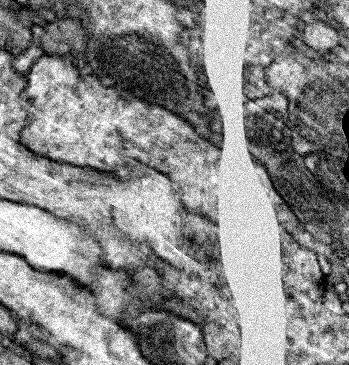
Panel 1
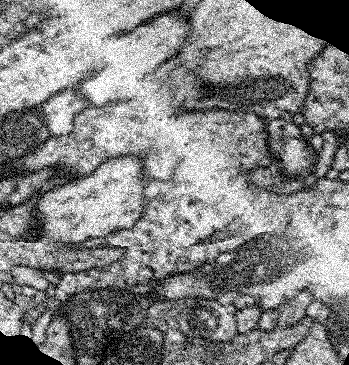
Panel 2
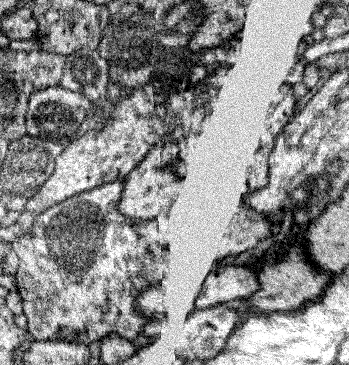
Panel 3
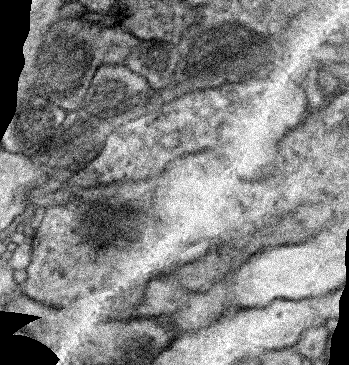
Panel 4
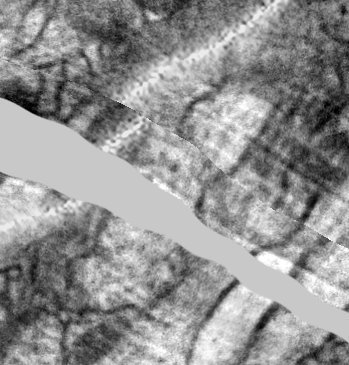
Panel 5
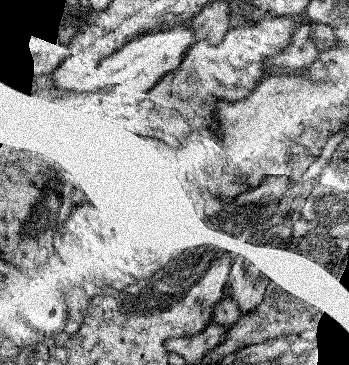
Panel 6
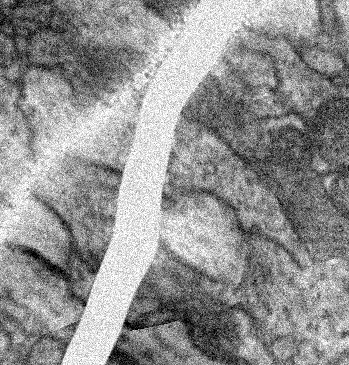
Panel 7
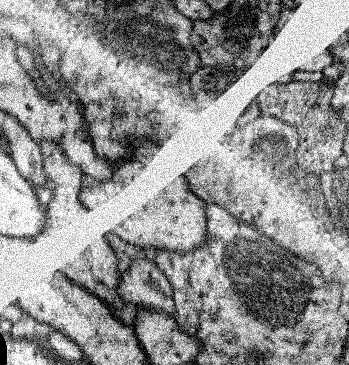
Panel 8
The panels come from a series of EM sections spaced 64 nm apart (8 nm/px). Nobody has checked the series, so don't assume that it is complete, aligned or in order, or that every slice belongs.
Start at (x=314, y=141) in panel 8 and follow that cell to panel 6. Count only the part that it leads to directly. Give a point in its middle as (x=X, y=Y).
(x=292, y=304)

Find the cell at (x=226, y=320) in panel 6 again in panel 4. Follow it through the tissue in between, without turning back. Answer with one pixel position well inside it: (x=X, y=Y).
(x=155, y=60)

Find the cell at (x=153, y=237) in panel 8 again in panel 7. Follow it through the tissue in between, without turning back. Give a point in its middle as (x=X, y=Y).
(x=206, y=233)

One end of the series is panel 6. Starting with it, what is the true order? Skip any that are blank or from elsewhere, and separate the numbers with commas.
6, 2, 5, 7, 1, 4, 3, 8

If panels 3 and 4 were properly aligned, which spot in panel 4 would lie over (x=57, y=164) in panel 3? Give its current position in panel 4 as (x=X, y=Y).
(x=108, y=144)

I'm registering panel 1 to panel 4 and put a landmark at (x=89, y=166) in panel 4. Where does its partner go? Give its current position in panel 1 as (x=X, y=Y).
(x=281, y=201)

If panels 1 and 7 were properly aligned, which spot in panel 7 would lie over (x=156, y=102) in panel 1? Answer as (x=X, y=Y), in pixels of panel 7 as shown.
(x=193, y=116)

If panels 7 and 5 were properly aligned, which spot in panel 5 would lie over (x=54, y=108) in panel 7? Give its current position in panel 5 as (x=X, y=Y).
(x=107, y=278)

